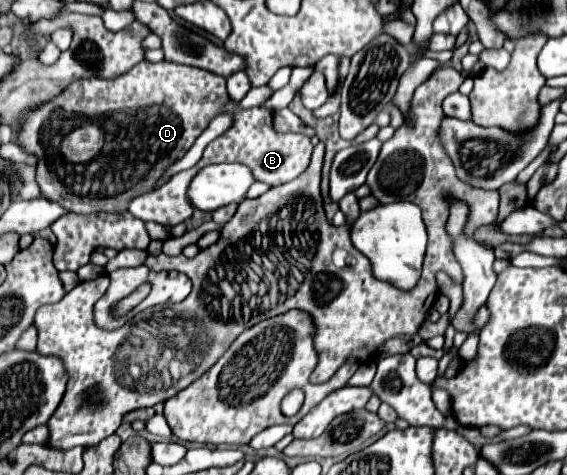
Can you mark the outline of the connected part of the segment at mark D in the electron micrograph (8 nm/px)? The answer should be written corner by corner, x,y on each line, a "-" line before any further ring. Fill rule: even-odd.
147,60
139,62
137,66
133,66
127,74
115,78
115,80
103,80
103,78
89,78
89,80
77,80
73,82
59,98
55,98
49,104
43,104
39,108
27,110
25,112
25,122
23,122
23,130
21,130
21,144
29,154
37,154
39,156
39,164
37,164
37,182
41,188
41,194
53,202
59,202
61,206
65,206
69,212
77,212
77,214
91,214
91,212
123,212
127,210
131,198
145,194
149,190
153,190
155,182
161,178
161,174
165,172
167,166
171,166
175,160
183,158
185,152
193,146
193,142
197,140
197,136
207,128
207,124
219,114
221,106
229,100
227,94
227,86
225,86
225,78
223,76
215,76
207,70
201,68
193,68
193,66
183,66
183,64
173,64
173,62
157,62
151,64

